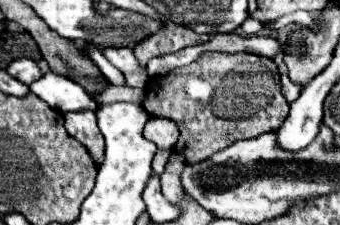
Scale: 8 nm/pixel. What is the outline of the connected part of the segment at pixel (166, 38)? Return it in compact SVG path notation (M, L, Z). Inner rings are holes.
M165 21L157 33L145 37L145 41L139 41L133 47L133 51L135 51L135 57L139 59L139 63L147 65L147 61L153 57L177 53L189 45L207 43L209 39L211 39L211 35L197 35L195 31L191 31L183 25L177 25L173 21Z

